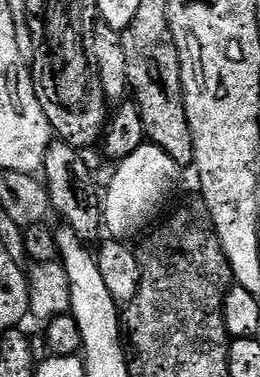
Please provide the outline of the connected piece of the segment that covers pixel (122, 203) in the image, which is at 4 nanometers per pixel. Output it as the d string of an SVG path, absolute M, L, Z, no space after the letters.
M149 141L143 143L127 159L121 160L116 166L112 185L104 191L106 199L104 198L102 222L105 234L114 241L130 241L133 235L141 236L159 218L158 210L169 201L170 194L178 183L178 174L178 163L172 161L172 157L164 153L164 149Z

